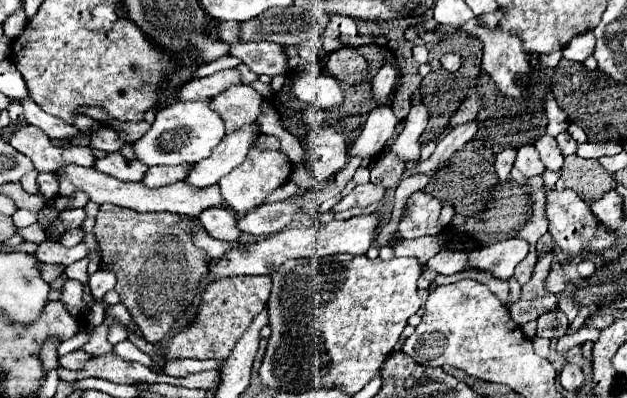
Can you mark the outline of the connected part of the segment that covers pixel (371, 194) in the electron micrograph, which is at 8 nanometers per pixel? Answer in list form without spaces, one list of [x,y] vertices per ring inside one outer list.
[[[366,183],[366,185],[356,185],[348,195],[344,195],[330,211],[328,215],[336,215],[340,211],[346,211],[350,207],[368,207],[368,205],[374,205],[382,199],[384,195],[384,187],[380,185],[372,185],[372,183]]]

